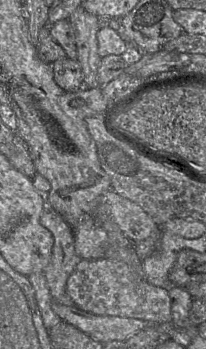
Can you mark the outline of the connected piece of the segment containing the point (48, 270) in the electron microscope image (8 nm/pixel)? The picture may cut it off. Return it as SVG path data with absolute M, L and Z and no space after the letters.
M50 206L44 208L40 222L54 238L51 260L43 271L50 294L54 301L74 306L67 294L66 284L82 259L75 252L73 228Z

